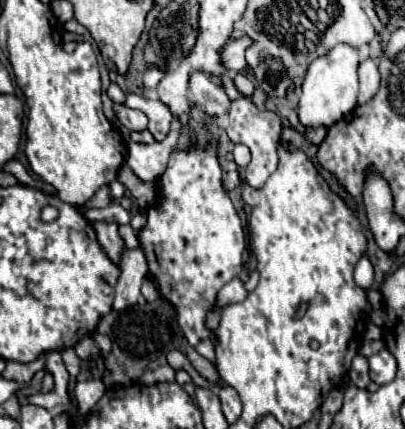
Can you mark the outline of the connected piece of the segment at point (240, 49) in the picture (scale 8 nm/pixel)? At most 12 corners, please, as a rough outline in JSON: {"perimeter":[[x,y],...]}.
{"perimeter":[[242,35],[222,55],[228,69],[246,73],[246,49],[252,41]]}

